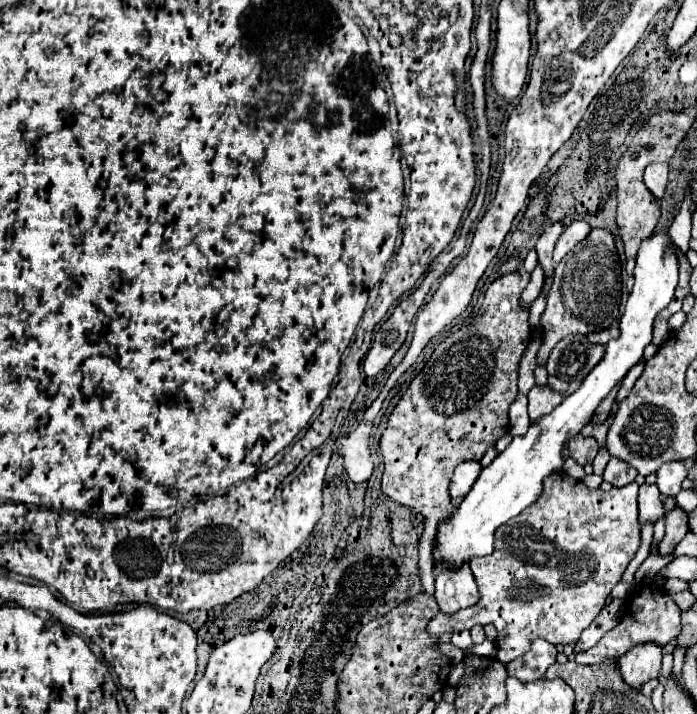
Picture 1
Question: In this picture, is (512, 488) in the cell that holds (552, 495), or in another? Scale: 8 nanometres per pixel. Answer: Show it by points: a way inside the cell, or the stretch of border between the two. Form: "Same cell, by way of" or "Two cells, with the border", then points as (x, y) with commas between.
Two cells, with the border (495, 540), (495, 532), (504, 523), (516, 518), (516, 515), (519, 515), (524, 509), (536, 503), (543, 491), (544, 479), (563, 471)

